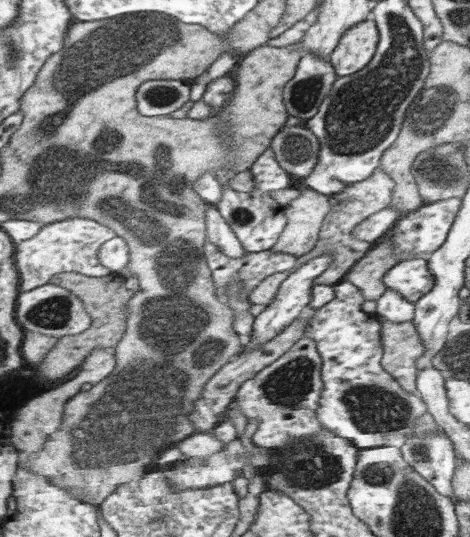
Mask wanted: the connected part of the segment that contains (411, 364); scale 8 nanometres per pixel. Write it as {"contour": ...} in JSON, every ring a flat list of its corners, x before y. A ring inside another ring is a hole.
{"contour":[[379,318,379,340,383,344,381,366,399,382,407,392,417,390,417,360,425,354,425,344,419,338,415,324,407,322,391,322,387,318]]}

